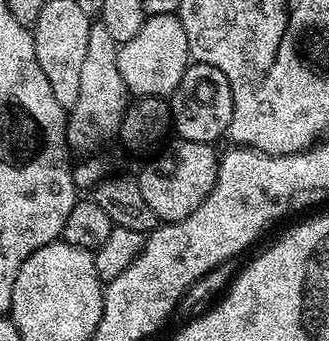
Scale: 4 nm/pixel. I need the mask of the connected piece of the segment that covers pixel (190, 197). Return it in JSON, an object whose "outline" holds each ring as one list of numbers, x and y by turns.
{"outline":[[174,138,159,156,152,157,136,172,140,194,144,194,144,202,148,202,152,214,156,214,159,221,183,220,188,218,188,214,192,214,192,210,202,205,204,198,212,190,218,173,220,156,214,150,214,144]]}

